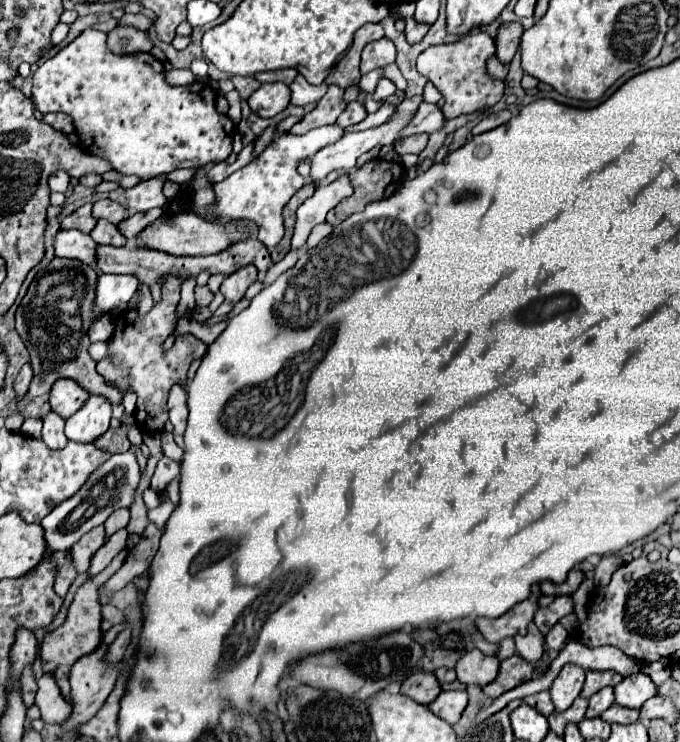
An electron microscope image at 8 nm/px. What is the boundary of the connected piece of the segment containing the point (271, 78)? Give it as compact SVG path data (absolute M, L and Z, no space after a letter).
M288 68L288 70L274 70L274 72L260 72L254 78L258 82L284 82L286 86L290 86L294 82L294 78L298 76L298 70Z

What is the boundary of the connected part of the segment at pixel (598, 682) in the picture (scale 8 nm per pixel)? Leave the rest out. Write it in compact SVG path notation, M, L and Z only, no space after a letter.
M586 670L586 682L584 682L584 688L582 688L580 696L590 698L598 690L602 690L604 686L616 686L618 682L622 682L622 676L618 672L612 672L612 670L608 670L608 672Z

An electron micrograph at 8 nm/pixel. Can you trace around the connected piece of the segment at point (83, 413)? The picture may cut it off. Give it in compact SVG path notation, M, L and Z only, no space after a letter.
M92 394L88 402L74 416L66 420L66 436L72 442L90 444L110 428L112 404L98 394Z

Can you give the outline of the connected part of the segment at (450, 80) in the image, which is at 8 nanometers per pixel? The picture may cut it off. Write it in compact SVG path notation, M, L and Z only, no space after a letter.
M476 30L458 42L432 46L418 56L418 72L426 76L444 98L442 114L446 120L492 108L504 96L504 82L486 72L486 60L494 56L494 50L494 40L486 32Z

